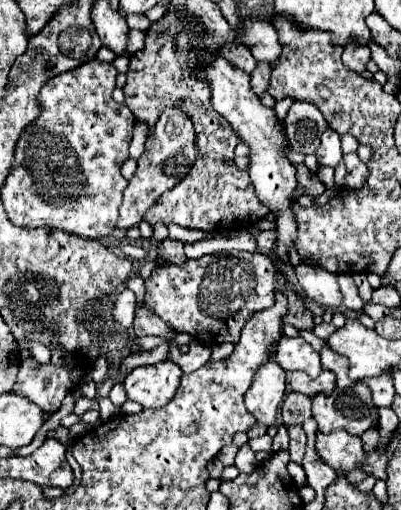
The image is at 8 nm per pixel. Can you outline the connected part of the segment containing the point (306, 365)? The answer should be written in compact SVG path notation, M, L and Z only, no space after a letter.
M281 337L277 343L277 353L275 361L285 369L285 371L295 371L301 369L309 377L317 377L321 373L321 363L319 363L319 353L303 339L303 337Z

